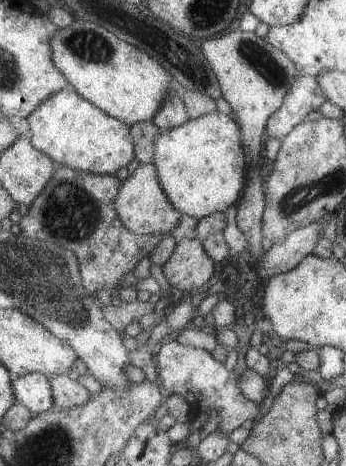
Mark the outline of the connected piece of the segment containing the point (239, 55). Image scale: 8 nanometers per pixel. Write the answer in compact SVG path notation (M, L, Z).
M234 29L234 33L222 39L210 39L204 45L206 59L218 77L223 98L230 104L233 116L240 125L244 151L248 151L248 186L237 205L237 223L244 235L248 235L248 251L252 260L262 257L262 223L266 208L265 161L263 143L266 139L268 121L284 106L286 95L298 77L294 61L282 51L258 37L254 32Z

